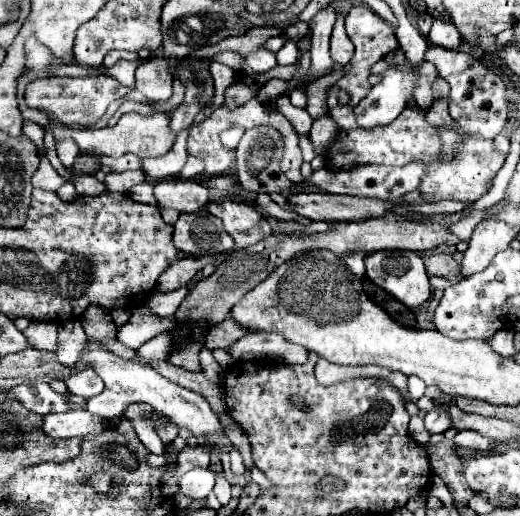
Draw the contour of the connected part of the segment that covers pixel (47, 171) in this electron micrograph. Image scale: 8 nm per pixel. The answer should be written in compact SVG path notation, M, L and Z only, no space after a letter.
M39 154L40 164L32 176L32 184L42 190L58 190L66 180L53 168L45 154Z

